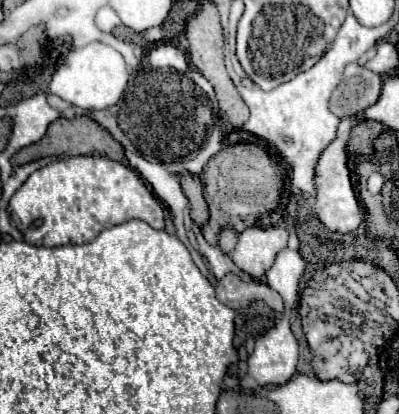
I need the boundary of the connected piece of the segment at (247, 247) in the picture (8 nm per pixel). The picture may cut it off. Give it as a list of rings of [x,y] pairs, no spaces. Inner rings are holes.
[[[280,226],[246,228],[232,252],[232,262],[252,278],[262,278],[274,264],[276,254],[286,248],[288,232]]]

